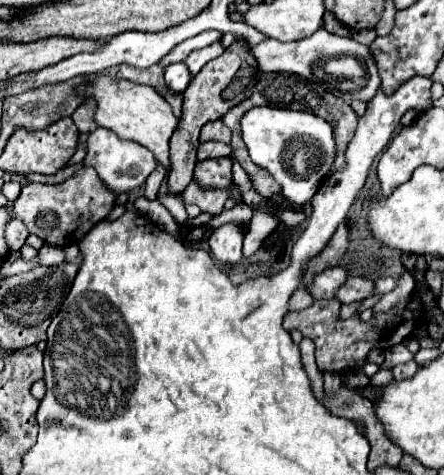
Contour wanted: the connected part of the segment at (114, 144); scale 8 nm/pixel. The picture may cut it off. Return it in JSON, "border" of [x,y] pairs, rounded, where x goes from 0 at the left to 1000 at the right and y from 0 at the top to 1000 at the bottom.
{"border":[[[218,267],[200,284],[196,331],[191,331],[187,343],[205,347],[223,364],[227,381],[259,406],[282,406],[282,402],[295,402],[295,398],[313,394],[318,385],[327,385],[327,377],[354,352],[354,339],[349,339],[345,322],[336,314],[318,309],[304,297],[273,297],[255,276],[241,276],[236,267]]]}

